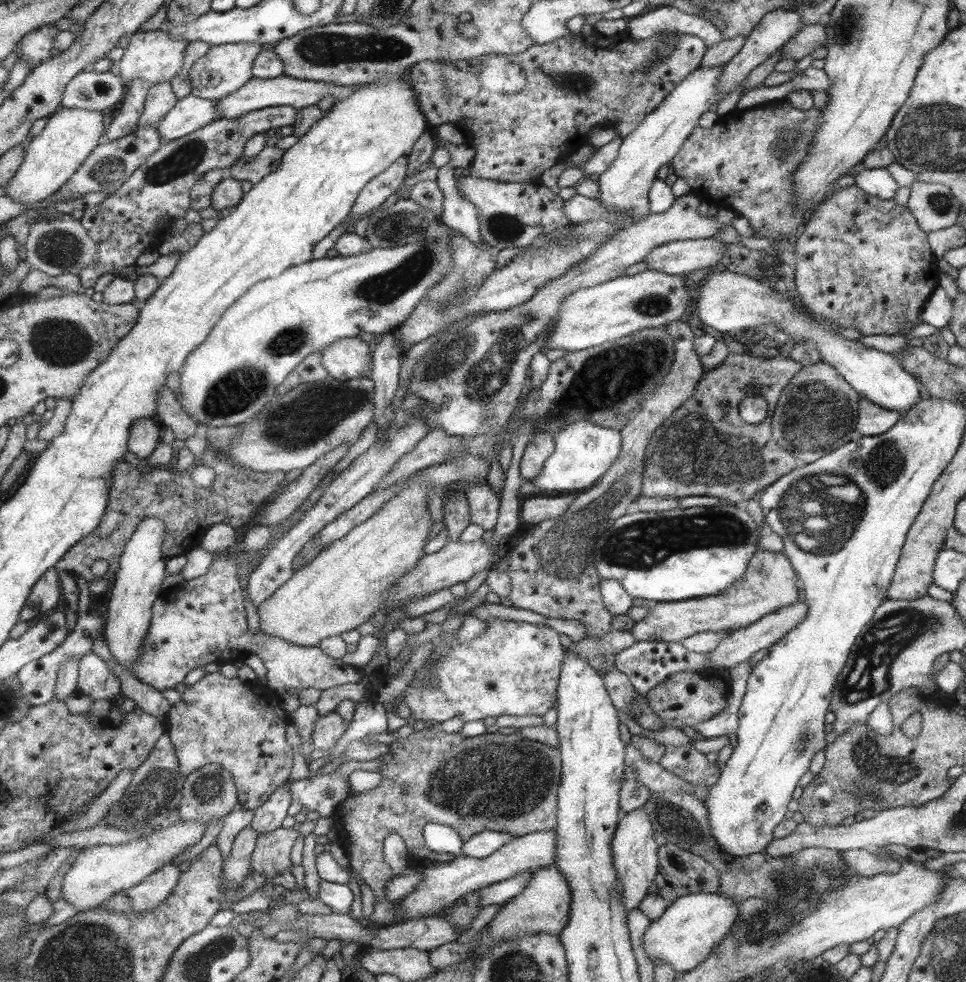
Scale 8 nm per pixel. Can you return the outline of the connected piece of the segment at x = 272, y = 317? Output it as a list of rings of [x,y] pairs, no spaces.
[[[437,219],[430,223],[425,238],[418,241],[414,240],[412,244],[404,244],[396,248],[370,248],[366,252],[357,254],[356,256],[342,256],[339,254],[331,258],[313,258],[298,266],[288,267],[274,278],[254,284],[253,287],[250,287],[240,299],[224,312],[216,326],[210,331],[205,342],[196,348],[196,350],[193,350],[189,358],[186,359],[185,366],[182,367],[180,372],[180,390],[177,399],[183,408],[182,410],[188,416],[195,419],[198,424],[206,424],[209,428],[232,427],[246,424],[254,416],[258,415],[262,411],[262,408],[266,407],[267,403],[270,403],[272,396],[276,395],[277,389],[285,383],[288,375],[296,370],[306,357],[316,352],[324,351],[326,347],[336,343],[338,340],[357,337],[360,332],[368,332],[368,334],[390,333],[413,314],[413,310],[422,302],[422,299],[426,298],[430,288],[433,288],[433,284],[437,283],[437,280],[440,280],[442,276],[448,274],[452,268],[452,244],[449,244],[449,240],[453,238],[453,232],[452,228],[449,228],[440,219]]]

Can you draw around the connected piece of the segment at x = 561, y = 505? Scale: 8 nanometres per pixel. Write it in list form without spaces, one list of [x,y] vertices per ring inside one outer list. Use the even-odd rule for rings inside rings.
[[[567,492],[557,496],[540,495],[528,498],[520,507],[521,523],[539,524],[550,518],[558,518],[569,510],[578,492]]]

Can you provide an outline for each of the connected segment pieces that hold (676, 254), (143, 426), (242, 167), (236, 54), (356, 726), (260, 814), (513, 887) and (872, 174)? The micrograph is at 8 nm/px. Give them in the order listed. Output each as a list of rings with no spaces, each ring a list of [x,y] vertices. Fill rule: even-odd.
[[[719,238],[675,240],[657,246],[643,260],[648,269],[671,275],[685,275],[694,270],[710,270],[726,254],[727,244]]]
[[[142,419],[136,422],[130,436],[130,452],[144,462],[156,451],[162,440],[162,432],[163,429],[156,421]]]
[[[276,145],[265,147],[253,159],[246,160],[242,154],[233,166],[230,166],[231,177],[244,182],[251,182],[254,186],[258,184],[265,176],[268,176],[279,166],[281,166],[282,157],[285,155],[284,149],[278,149]]]
[[[237,43],[211,46],[209,53],[202,56],[189,70],[190,95],[206,100],[221,100],[233,92],[240,90],[249,82],[252,76],[252,63],[262,52],[262,45],[257,43]]]
[[[370,700],[358,702],[353,719],[349,723],[348,730],[344,731],[341,739],[337,740],[337,743],[330,750],[313,750],[309,756],[309,759],[306,759],[306,761],[310,764],[312,760],[318,760],[318,758],[324,758],[328,755],[331,757],[342,756],[342,753],[350,742],[353,740],[362,740],[367,736],[367,734],[388,732],[387,726],[388,721],[386,719],[386,709],[383,704],[371,702]]]
[[[289,778],[273,792],[262,806],[253,810],[253,819],[249,827],[256,834],[274,832],[282,826],[282,821],[286,818],[288,807],[291,805],[291,792],[289,792],[291,788],[289,786],[293,782]]]
[[[524,872],[508,880],[500,880],[484,889],[479,889],[480,904],[483,907],[489,905],[506,905],[512,898],[519,896],[524,888],[530,883],[533,872]]]
[[[866,168],[854,177],[855,186],[865,190],[869,196],[880,197],[882,200],[892,200],[899,189],[886,168]]]

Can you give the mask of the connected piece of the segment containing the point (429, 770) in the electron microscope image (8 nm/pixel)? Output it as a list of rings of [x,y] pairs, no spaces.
[[[416,731],[406,738],[394,740],[389,744],[389,750],[389,753],[383,755],[378,768],[380,784],[364,792],[350,790],[339,807],[342,831],[348,841],[346,849],[349,853],[349,865],[374,892],[374,912],[368,922],[371,927],[379,929],[402,922],[399,902],[392,903],[386,899],[386,884],[394,876],[400,876],[394,874],[386,864],[386,836],[390,836],[392,832],[396,832],[404,840],[409,856],[418,860],[431,860],[436,854],[425,844],[424,837],[425,826],[429,822],[456,829],[463,843],[485,830],[518,837],[531,832],[552,830],[557,826],[557,796],[562,774],[561,750],[558,747],[524,738],[518,732],[509,735],[486,732],[466,738],[462,733]]]

